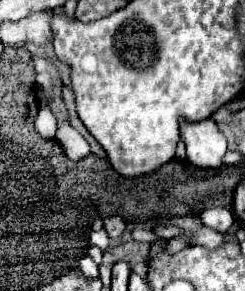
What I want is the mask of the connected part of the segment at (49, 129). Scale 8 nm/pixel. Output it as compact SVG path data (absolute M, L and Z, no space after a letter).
M48 107L40 109L34 125L36 125L36 131L38 131L44 139L54 139L54 133L56 133L56 117L54 117L54 113L52 113Z

